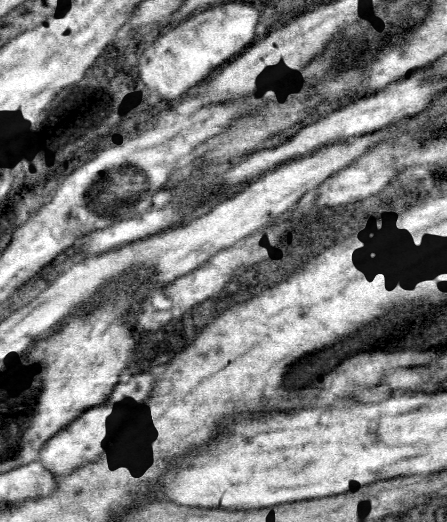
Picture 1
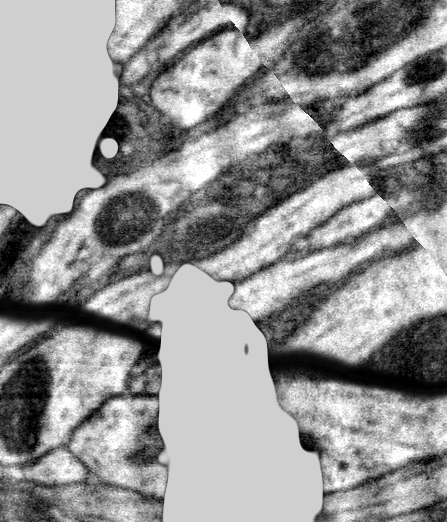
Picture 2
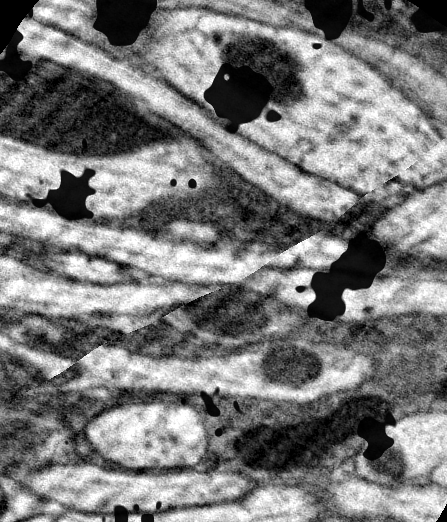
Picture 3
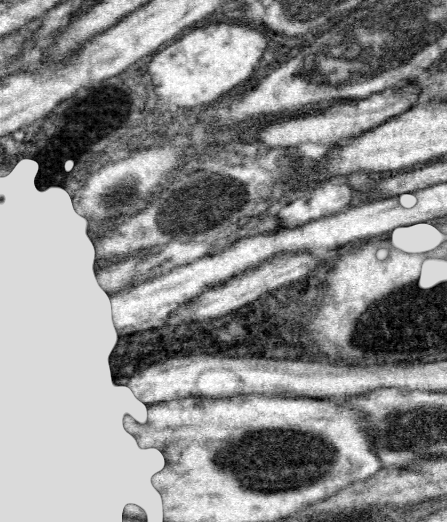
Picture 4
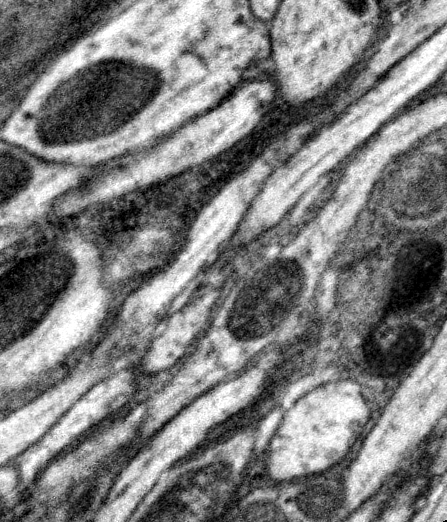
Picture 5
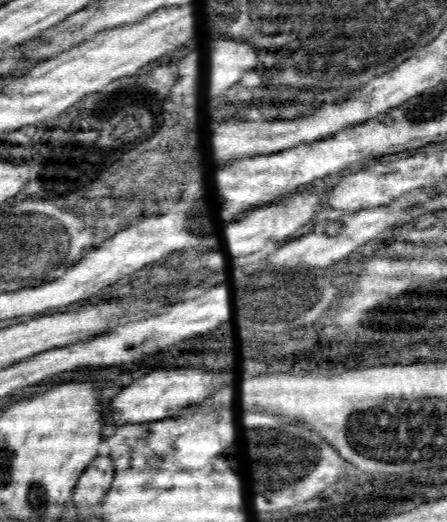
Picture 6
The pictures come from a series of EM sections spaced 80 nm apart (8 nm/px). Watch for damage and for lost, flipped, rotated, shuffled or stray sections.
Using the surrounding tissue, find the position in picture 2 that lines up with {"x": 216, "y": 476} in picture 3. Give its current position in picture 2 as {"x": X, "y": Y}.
{"x": 133, "y": 84}

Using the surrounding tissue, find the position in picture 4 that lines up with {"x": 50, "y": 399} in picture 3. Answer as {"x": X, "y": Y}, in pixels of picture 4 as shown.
{"x": 306, "y": 38}

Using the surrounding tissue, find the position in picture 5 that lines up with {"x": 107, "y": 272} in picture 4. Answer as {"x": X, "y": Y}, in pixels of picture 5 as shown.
{"x": 325, "y": 203}

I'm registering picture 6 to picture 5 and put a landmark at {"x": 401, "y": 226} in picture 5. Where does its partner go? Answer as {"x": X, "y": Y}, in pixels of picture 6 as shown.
{"x": 60, "y": 218}

